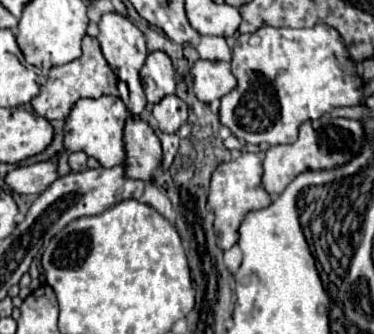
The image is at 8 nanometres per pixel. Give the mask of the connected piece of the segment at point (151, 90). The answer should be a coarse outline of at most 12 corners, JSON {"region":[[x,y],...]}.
{"region":[[165,52],[141,68],[149,108],[175,94],[175,70]]}

